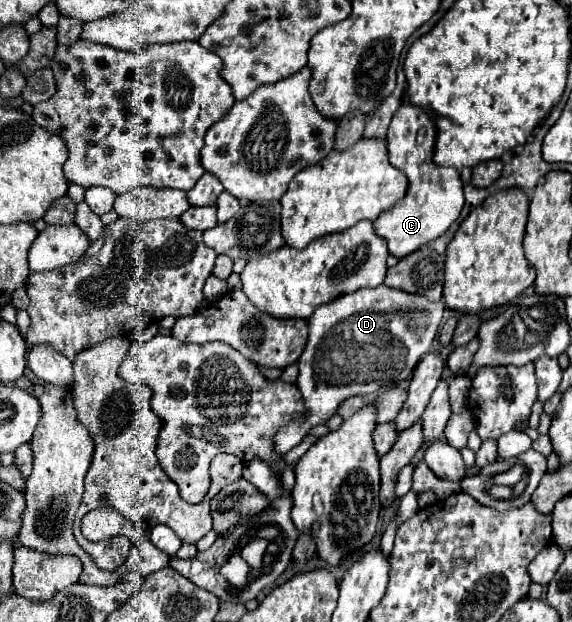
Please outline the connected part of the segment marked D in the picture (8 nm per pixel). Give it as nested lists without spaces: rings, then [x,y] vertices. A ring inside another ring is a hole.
[[[386,285],[360,289],[320,305],[308,319],[310,335],[298,359],[300,375],[296,387],[302,393],[306,417],[292,419],[280,427],[272,447],[276,457],[284,457],[292,447],[300,445],[310,429],[324,425],[348,397],[370,395],[380,383],[410,379],[418,361],[434,343],[444,309],[442,299],[430,301],[424,295],[412,295]]]

